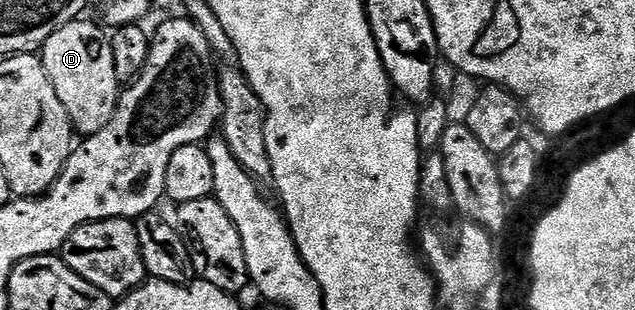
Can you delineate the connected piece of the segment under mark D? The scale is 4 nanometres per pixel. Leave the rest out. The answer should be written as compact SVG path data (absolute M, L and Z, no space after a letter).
M78 18L67 25L63 25L49 40L45 42L41 51L43 66L49 76L53 88L57 92L57 100L65 104L65 112L71 118L71 125L80 135L90 136L101 132L109 124L109 120L115 114L119 103L121 87L114 71L113 48L108 31L102 26L93 22Z

